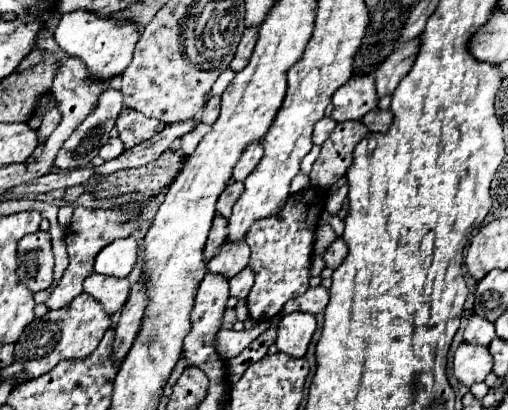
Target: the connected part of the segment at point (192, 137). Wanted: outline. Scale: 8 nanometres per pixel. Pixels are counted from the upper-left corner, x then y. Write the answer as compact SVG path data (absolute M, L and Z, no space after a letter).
M196 124L188 134L184 134L182 138L180 138L180 150L182 150L182 154L192 154L194 152L194 148L198 146L198 142L202 140L202 136L206 134L206 132L210 132L210 126L206 126L206 124Z

